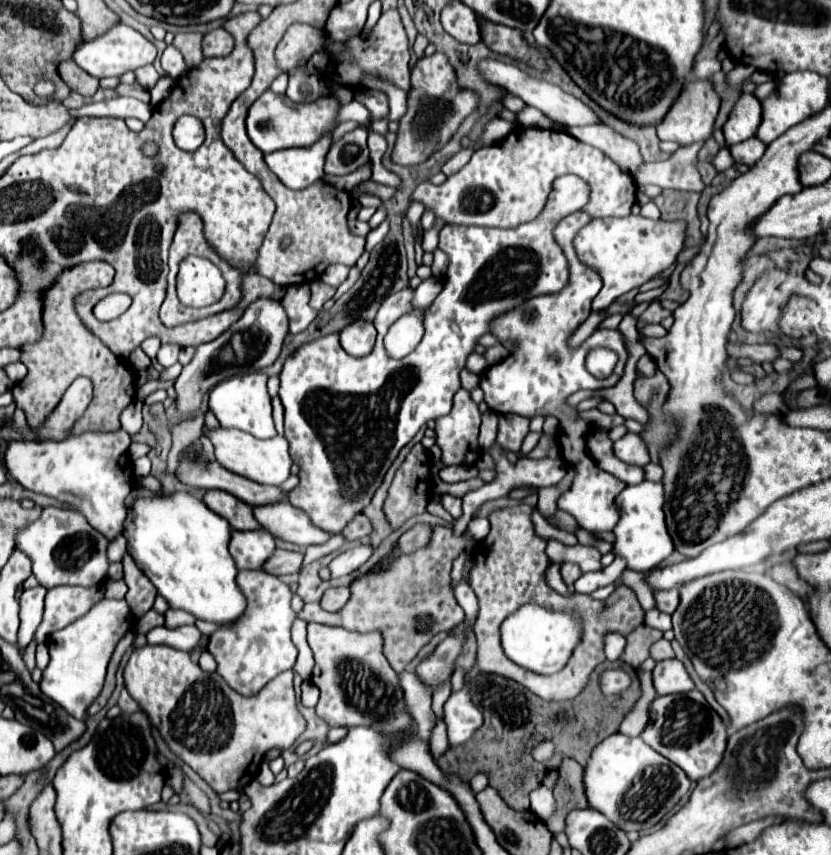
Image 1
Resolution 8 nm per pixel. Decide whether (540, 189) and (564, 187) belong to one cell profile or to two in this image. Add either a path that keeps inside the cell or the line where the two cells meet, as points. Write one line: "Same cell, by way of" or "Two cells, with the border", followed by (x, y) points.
Two cells, with the border (523, 225), (524, 223), (535, 221), (544, 212), (553, 189), (554, 181), (564, 175), (575, 175), (588, 184), (590, 188), (589, 199), (582, 211)

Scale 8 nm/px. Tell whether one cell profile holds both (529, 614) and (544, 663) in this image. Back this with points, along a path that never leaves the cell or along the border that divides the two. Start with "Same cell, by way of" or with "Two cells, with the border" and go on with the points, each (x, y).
Same cell, by way of (537, 639)

